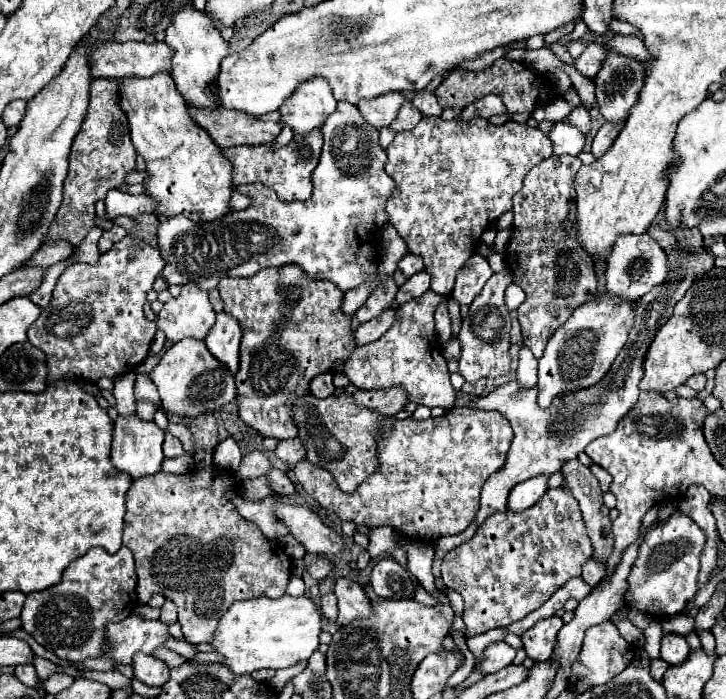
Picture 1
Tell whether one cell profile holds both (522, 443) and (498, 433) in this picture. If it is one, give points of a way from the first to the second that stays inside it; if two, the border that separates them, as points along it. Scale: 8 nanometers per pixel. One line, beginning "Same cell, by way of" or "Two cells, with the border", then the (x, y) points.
Two cells, with the border (468, 406), (469, 408), (500, 412), (510, 422), (513, 429), (513, 439), (506, 464), (497, 473), (490, 475), (486, 483), (484, 483), (478, 511)

